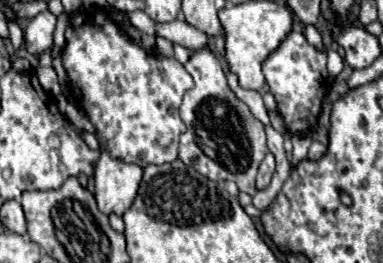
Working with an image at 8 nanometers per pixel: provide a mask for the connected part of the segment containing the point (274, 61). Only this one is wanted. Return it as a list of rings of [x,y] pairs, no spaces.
[[[300,29],[292,31],[282,45],[264,61],[262,65],[266,83],[270,93],[276,97],[278,113],[282,115],[286,129],[298,135],[312,135],[318,125],[318,115],[322,107],[322,99],[328,93],[328,69],[326,69],[326,53],[310,45]]]

